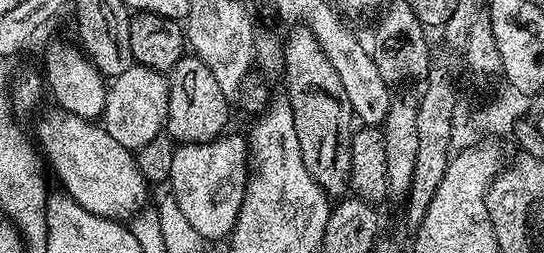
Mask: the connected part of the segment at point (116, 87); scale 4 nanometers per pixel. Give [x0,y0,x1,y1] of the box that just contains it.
[103,65,169,153]

